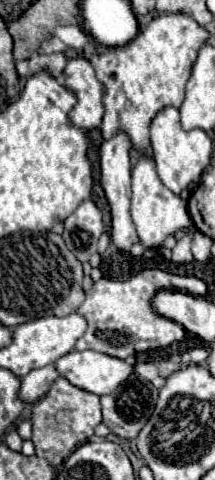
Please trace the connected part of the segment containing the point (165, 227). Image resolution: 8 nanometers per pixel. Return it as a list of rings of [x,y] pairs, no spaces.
[[[140,155],[138,163],[132,169],[132,221],[136,225],[140,243],[140,251],[146,247],[158,247],[164,243],[168,235],[174,235],[180,229],[186,229],[192,225],[192,219],[186,209],[186,201],[180,199],[176,193],[172,193],[158,177],[156,173],[156,163],[150,155]]]

